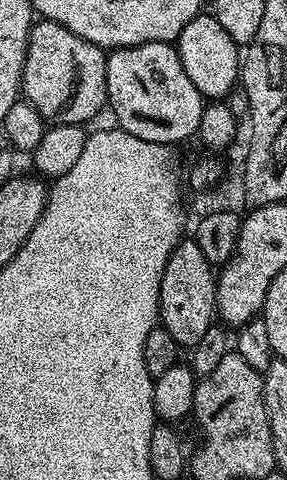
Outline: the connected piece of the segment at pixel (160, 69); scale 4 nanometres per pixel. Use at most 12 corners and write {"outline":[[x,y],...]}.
{"outline":[[172,43],[106,55],[116,123],[147,142],[197,136],[205,109]]}

